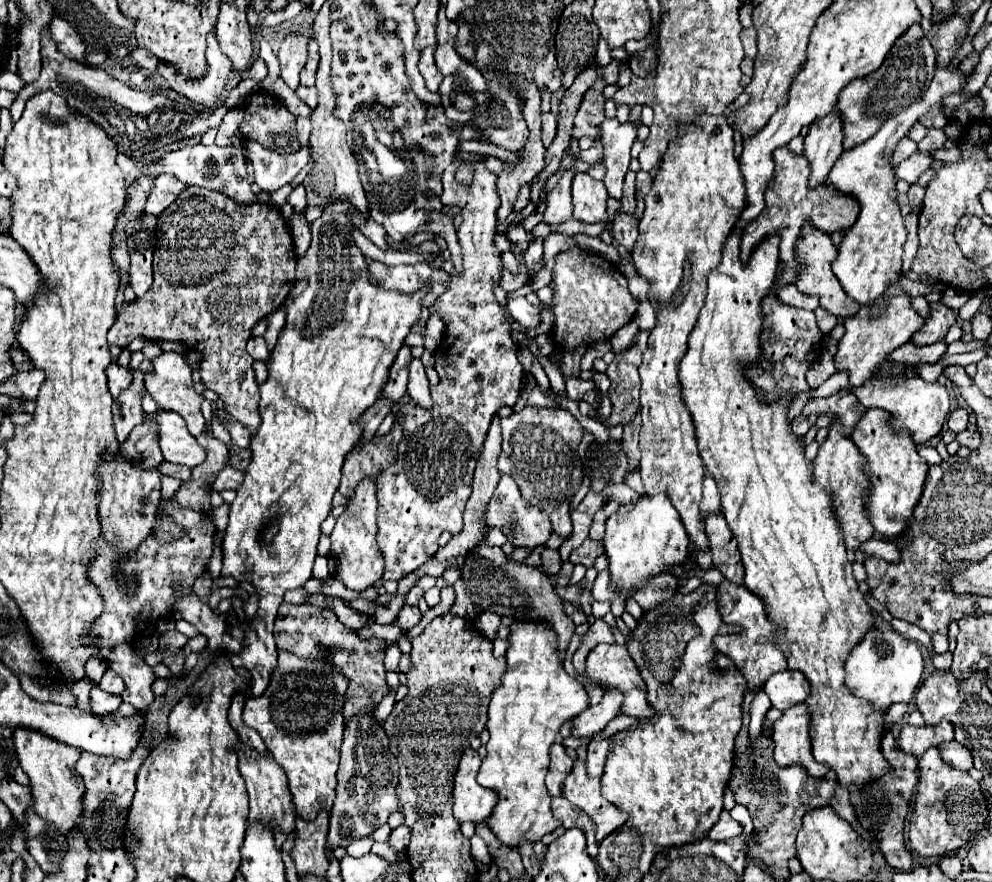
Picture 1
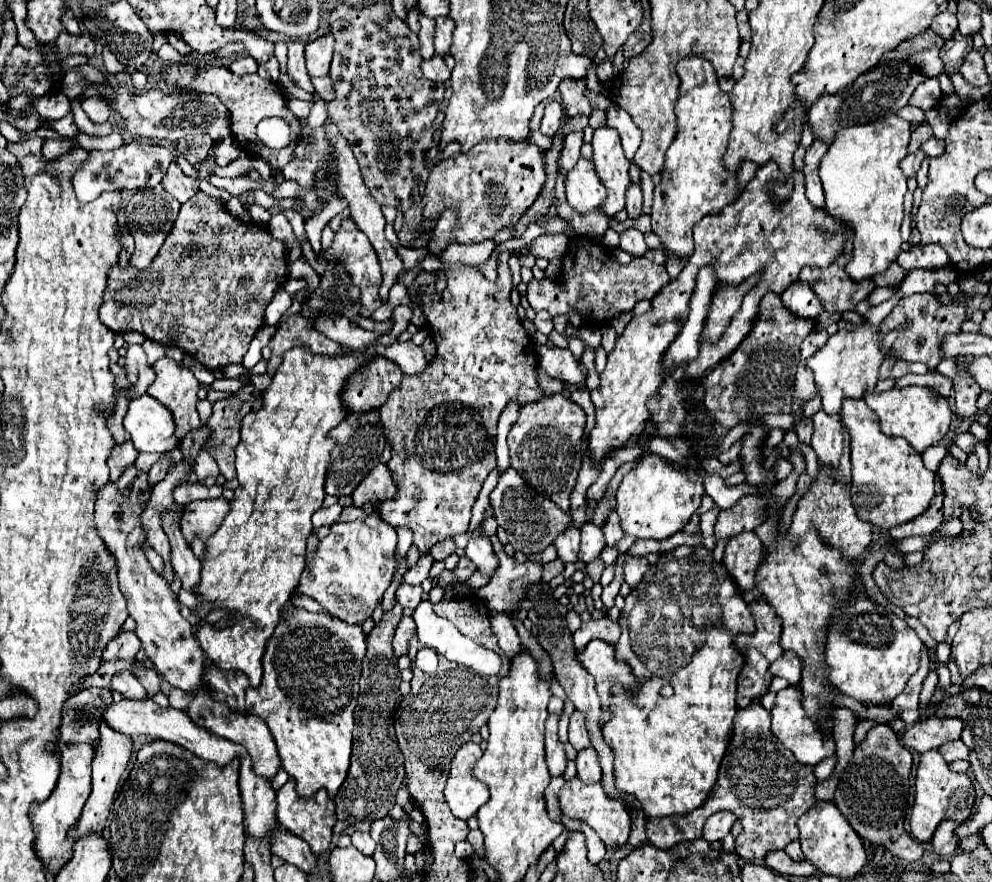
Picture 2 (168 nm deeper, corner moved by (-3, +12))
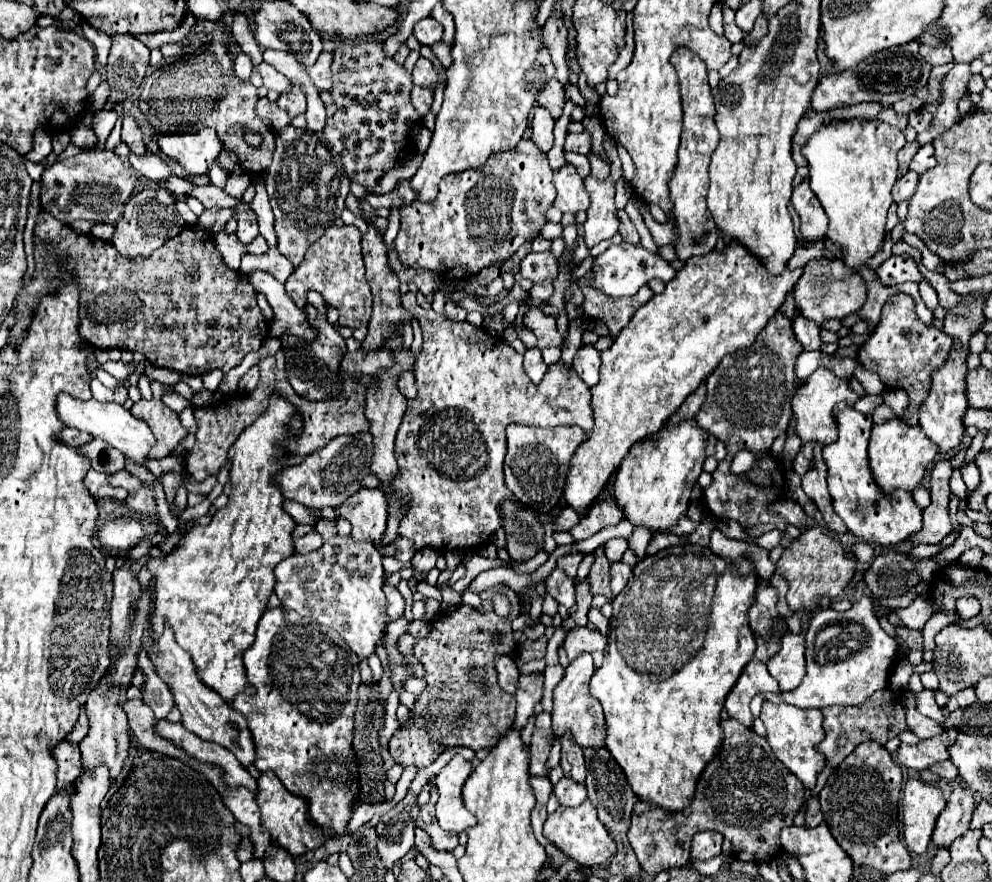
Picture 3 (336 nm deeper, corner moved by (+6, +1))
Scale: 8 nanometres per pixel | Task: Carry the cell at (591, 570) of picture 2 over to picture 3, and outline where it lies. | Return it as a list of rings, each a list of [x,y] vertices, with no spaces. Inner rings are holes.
[[[598,546],[594,550],[594,562],[590,566],[588,572],[588,582],[590,582],[590,590],[592,594],[604,594],[610,600],[614,598],[614,594],[610,594],[610,586],[608,586],[608,572],[610,570],[610,560],[604,556],[604,546]]]

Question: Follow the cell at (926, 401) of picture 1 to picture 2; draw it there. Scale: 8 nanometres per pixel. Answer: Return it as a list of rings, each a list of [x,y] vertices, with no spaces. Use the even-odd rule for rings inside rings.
[[[905,387],[901,391],[885,391],[881,395],[867,393],[865,403],[877,413],[881,421],[881,431],[889,437],[903,437],[909,445],[923,453],[927,447],[937,445],[949,431],[951,425],[951,409],[947,399],[933,399],[925,387]]]

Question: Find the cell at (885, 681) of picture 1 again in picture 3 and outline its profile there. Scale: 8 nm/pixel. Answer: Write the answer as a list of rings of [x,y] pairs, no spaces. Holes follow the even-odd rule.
[[[870,596],[858,598],[852,604],[852,608],[846,612],[836,612],[832,608],[816,610],[812,614],[810,628],[808,628],[804,640],[806,640],[806,676],[804,676],[802,684],[796,690],[790,690],[784,694],[766,694],[766,698],[770,702],[788,702],[798,708],[826,708],[826,706],[834,706],[834,704],[858,706],[858,704],[866,702],[866,698],[870,698],[874,692],[888,688],[890,674],[896,666],[898,644],[894,642],[894,638],[890,638],[882,630],[880,622],[872,610]]]

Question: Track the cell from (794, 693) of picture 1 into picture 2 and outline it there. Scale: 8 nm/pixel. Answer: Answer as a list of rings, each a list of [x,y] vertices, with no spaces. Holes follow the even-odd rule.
[[[783,651],[783,655],[775,663],[771,663],[771,673],[777,677],[785,677],[791,685],[799,685],[801,669],[803,669],[801,659],[791,651]]]

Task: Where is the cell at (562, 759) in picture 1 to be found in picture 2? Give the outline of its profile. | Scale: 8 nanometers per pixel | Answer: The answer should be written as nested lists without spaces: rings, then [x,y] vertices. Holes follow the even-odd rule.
[[[549,715],[545,723],[545,761],[547,761],[551,777],[563,775],[567,765],[563,743],[557,739],[557,723],[559,723],[557,715]]]

